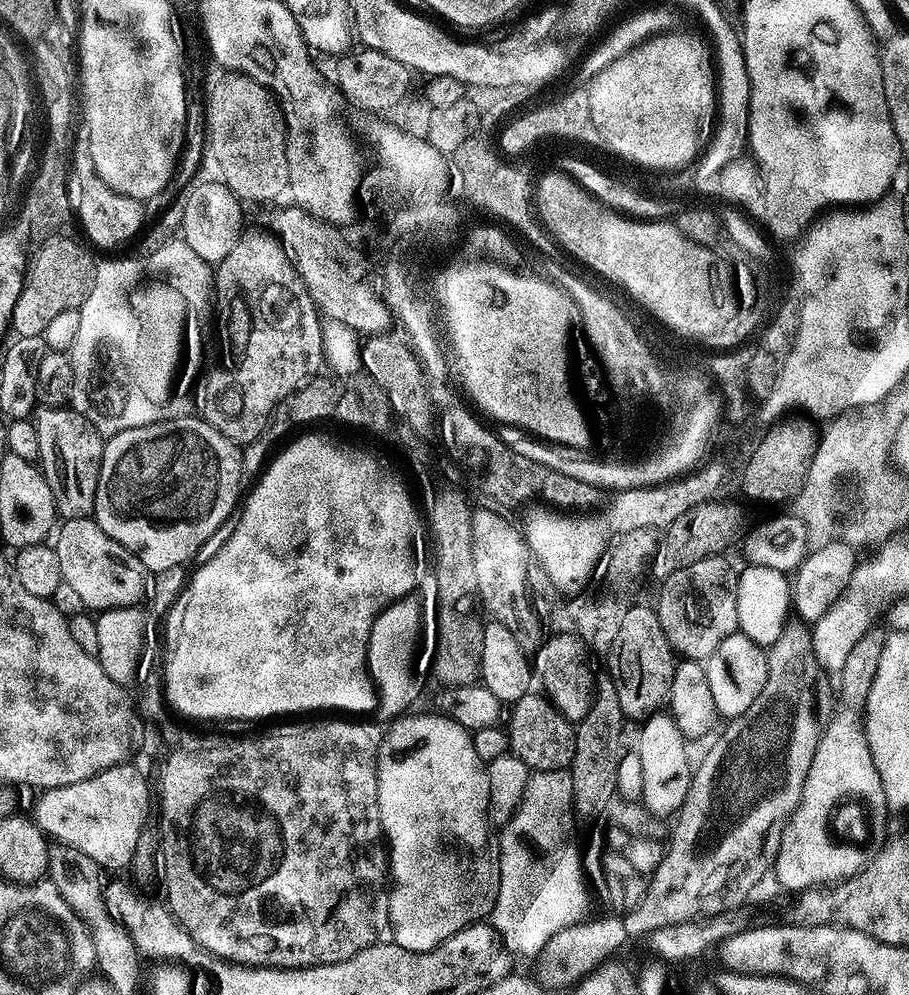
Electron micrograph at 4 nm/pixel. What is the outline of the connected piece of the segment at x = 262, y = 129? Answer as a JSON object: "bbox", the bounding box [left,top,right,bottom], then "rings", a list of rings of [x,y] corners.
{"bbox":[204,77,290,201],"rings":[[[240,77],[223,80],[223,84],[219,84],[213,92],[212,105],[204,106],[204,123],[212,128],[214,152],[210,160],[216,163],[216,168],[220,171],[219,179],[232,193],[240,197],[241,201],[276,200],[289,191],[290,172],[287,170],[287,130],[284,117],[277,116],[272,101],[268,100],[268,96],[256,87],[256,84],[248,83],[248,80]]]}

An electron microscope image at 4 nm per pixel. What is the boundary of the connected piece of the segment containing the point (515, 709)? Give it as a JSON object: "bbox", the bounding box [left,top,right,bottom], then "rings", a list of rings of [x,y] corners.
{"bbox":[506,691,576,773],"rings":[[[535,691],[527,692],[522,698],[518,698],[509,712],[512,713],[509,716],[507,713],[506,731],[511,755],[520,759],[533,773],[571,769],[576,749],[576,729],[573,721],[565,719],[543,695]]]}

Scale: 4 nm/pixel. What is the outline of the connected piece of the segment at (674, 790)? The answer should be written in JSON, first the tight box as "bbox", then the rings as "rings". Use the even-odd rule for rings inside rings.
{"bbox":[638,710,694,817],"rings":[[[664,710],[649,715],[640,728],[638,751],[642,758],[642,794],[640,800],[650,814],[675,817],[692,789],[694,760],[688,757],[689,741],[678,730],[674,718]],[[645,723],[645,724],[644,724]]]}

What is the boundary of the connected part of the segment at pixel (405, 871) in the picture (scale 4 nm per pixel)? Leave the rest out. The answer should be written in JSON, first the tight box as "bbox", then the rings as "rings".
{"bbox":[378,714,499,952],"rings":[[[404,714],[387,729],[380,743],[378,794],[396,796],[396,804],[380,806],[380,827],[390,849],[390,863],[399,877],[399,889],[391,899],[391,939],[411,952],[432,952],[446,938],[470,924],[484,922],[499,896],[499,866],[494,848],[488,845],[490,780],[485,764],[474,750],[467,728],[439,714]]]}

